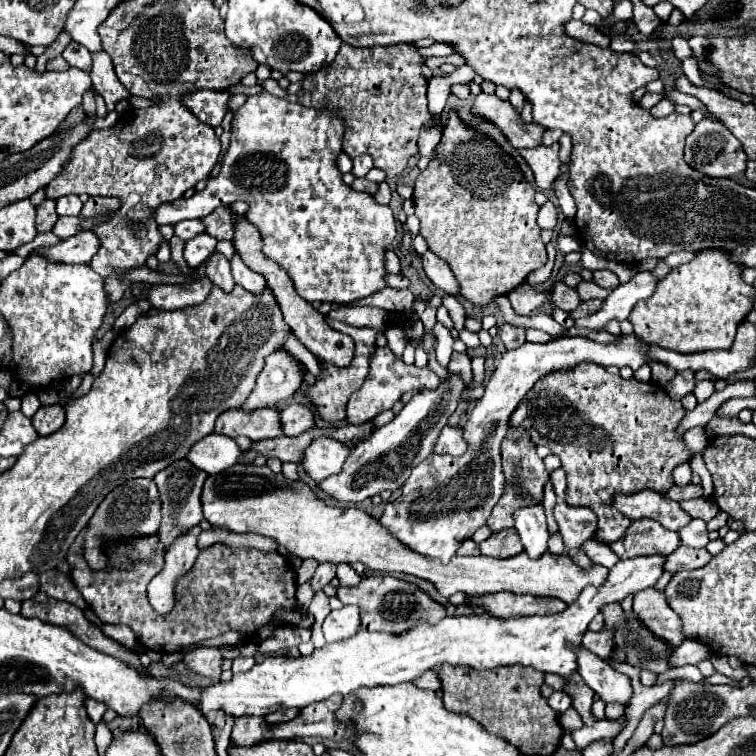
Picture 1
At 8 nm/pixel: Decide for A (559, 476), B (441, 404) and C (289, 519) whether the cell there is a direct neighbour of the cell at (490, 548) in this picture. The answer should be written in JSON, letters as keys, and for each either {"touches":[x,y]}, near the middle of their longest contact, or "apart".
{"A":"apart","B":"apart","C":{"touches":[501,557]}}

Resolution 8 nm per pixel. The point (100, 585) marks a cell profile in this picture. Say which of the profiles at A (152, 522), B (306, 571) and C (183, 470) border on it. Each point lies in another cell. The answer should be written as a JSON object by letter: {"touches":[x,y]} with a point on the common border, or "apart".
{"A":{"touches":[101,545]},"B":{"touches":[294,576]},"C":{"touches":[160,541]}}

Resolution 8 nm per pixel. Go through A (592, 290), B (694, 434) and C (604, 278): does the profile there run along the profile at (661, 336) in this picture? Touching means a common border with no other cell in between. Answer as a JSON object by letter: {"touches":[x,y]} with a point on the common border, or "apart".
{"A":"apart","B":"apart","C":"apart"}

